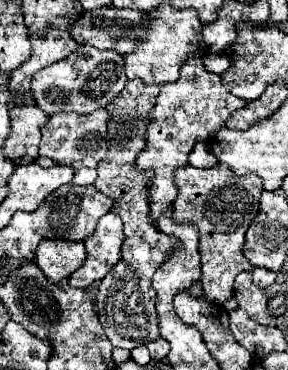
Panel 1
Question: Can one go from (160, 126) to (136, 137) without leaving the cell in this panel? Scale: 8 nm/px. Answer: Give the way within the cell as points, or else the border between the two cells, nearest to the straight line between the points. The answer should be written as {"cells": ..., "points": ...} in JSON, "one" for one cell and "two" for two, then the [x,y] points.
{"cells":"two","points":[[149,191],[153,173],[136,168],[136,162],[137,157],[146,148],[146,132],[151,122],[150,114],[153,112],[160,93],[159,85]]}

